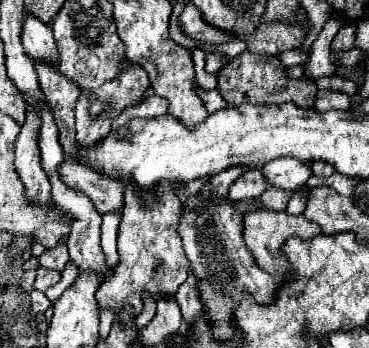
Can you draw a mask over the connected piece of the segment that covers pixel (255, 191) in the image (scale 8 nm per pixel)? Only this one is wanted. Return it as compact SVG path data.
M248 169L246 173L242 173L228 191L228 199L246 199L246 197L258 197L266 191L266 181L260 169Z

